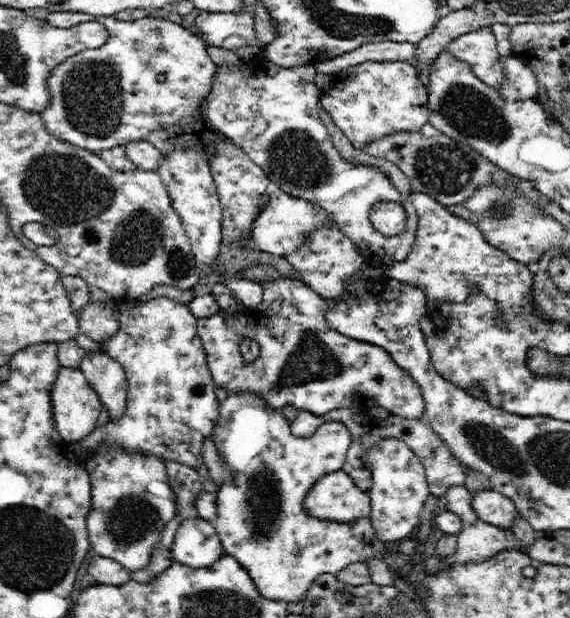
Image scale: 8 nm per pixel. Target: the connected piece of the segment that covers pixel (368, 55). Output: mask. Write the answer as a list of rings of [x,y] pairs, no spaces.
[[[384,40],[383,42],[365,43],[334,59],[318,62],[315,65],[318,73],[326,75],[345,70],[348,66],[360,65],[364,62],[414,62],[416,43],[398,43]]]

